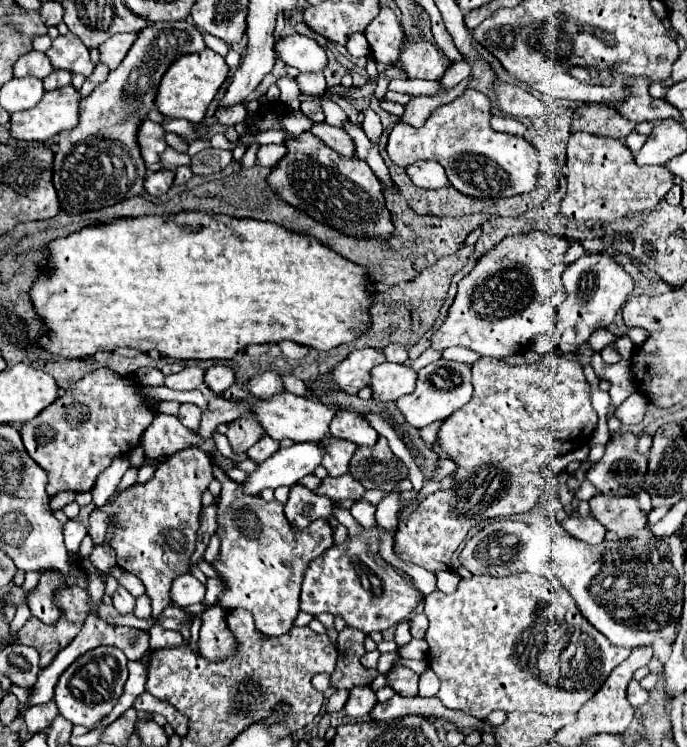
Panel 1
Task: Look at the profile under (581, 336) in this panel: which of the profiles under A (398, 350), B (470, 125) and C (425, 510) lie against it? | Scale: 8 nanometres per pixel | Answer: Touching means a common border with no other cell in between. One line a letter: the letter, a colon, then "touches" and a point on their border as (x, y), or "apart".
A: apart
B: apart
C: touches (559, 352)

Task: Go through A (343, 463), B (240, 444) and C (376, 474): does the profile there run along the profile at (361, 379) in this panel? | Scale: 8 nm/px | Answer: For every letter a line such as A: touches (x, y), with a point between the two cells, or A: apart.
A: apart
B: apart
C: apart

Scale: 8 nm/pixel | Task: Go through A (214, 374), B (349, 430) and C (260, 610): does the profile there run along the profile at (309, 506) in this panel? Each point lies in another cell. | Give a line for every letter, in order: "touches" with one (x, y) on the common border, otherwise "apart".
A: apart
B: apart
C: touches (303, 528)

